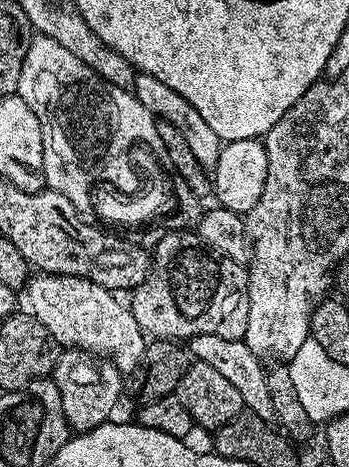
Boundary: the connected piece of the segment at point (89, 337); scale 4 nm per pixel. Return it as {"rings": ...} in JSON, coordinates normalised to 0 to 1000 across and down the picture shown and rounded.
{"rings":[[[97,585],[80,597],[83,655],[95,679],[112,683],[123,702],[178,745],[244,749],[304,769],[350,803],[401,786],[418,773],[421,717],[398,702],[378,662],[344,647],[327,623],[295,617],[246,595],[201,587]]]}

